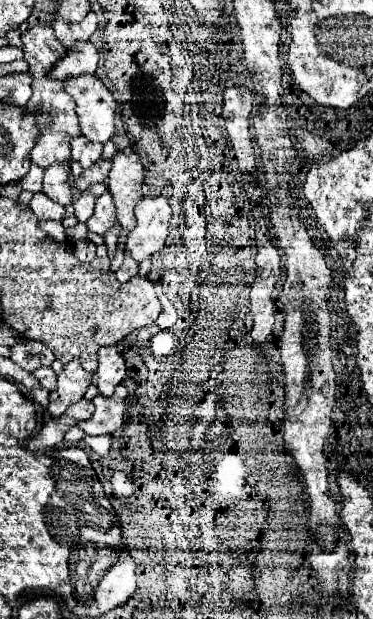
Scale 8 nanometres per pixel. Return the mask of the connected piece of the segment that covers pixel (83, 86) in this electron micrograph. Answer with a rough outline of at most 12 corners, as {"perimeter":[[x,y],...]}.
{"perimeter":[[92,74],[64,82],[78,104],[82,134],[108,142],[114,98]]}

